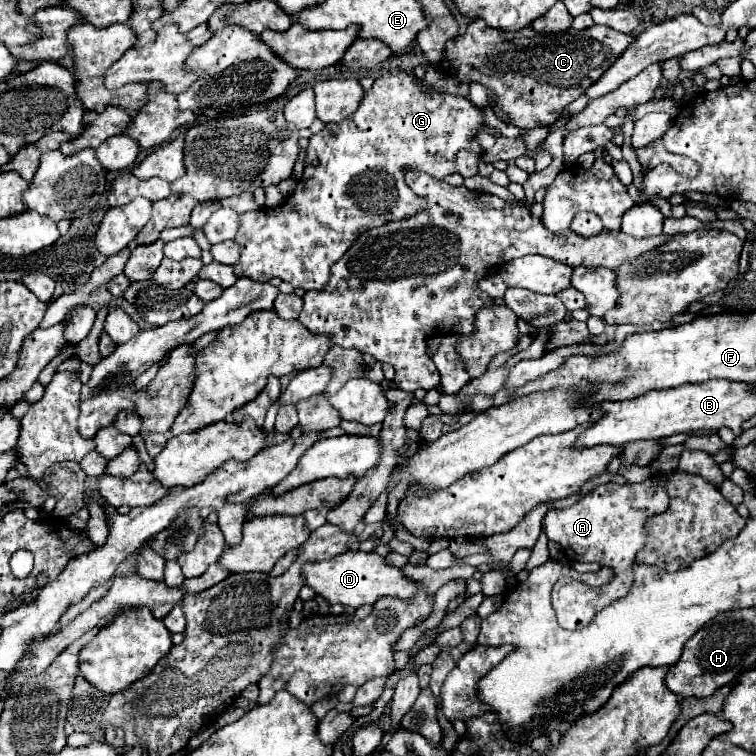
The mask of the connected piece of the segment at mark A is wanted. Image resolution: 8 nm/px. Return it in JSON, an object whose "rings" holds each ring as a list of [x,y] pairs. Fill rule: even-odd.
{"rings":[[[651,476],[639,484],[629,484],[629,482],[627,484],[601,484],[601,486],[593,488],[575,506],[565,508],[565,510],[549,510],[547,512],[547,516],[543,520],[543,528],[547,532],[547,538],[559,542],[569,560],[573,560],[573,562],[597,562],[600,566],[611,566],[615,570],[615,578],[609,584],[605,584],[603,588],[597,588],[595,596],[587,594],[587,596],[577,596],[577,600],[555,600],[555,594],[553,594],[553,608],[557,612],[557,620],[563,626],[563,616],[565,616],[565,622],[567,622],[567,626],[563,626],[563,628],[579,630],[579,628],[587,626],[591,616],[599,608],[611,604],[613,600],[617,600],[629,592],[633,560],[635,560],[639,548],[643,548],[647,542],[645,522],[657,514],[663,514],[667,508],[669,508],[669,496],[667,496],[667,490],[663,488],[663,476]]]}

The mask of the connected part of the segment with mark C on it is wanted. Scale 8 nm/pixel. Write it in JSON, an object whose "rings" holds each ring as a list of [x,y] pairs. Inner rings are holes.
{"rings":[[[477,18],[469,24],[467,32],[449,40],[445,44],[445,56],[441,60],[441,70],[455,76],[459,82],[479,82],[487,88],[487,94],[493,96],[489,106],[493,110],[501,110],[507,114],[507,124],[533,130],[537,126],[551,126],[563,112],[567,104],[579,98],[587,86],[591,86],[599,76],[619,58],[623,48],[631,44],[633,36],[623,32],[615,32],[607,26],[591,26],[585,30],[567,28],[555,34],[535,32],[531,26],[525,26],[517,32],[505,32],[499,28],[491,28],[483,18]]]}

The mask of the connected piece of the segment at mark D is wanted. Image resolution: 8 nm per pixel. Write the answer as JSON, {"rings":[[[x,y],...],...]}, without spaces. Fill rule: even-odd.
{"rings":[[[361,550],[343,552],[331,560],[303,564],[303,580],[329,604],[341,604],[341,606],[351,606],[351,608],[373,604],[379,596],[395,596],[395,598],[405,600],[415,594],[415,582],[405,578],[399,568],[387,566],[385,560],[377,556],[375,552],[367,554]]]}

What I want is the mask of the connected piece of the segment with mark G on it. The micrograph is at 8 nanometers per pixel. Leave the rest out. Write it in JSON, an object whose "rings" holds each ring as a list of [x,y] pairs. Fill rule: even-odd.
{"rings":[[[385,72],[375,80],[373,88],[365,92],[363,104],[359,104],[359,110],[355,110],[353,116],[337,124],[327,124],[319,134],[309,138],[303,178],[297,182],[295,192],[285,200],[285,204],[241,214],[239,230],[233,238],[241,248],[241,258],[233,266],[235,276],[245,276],[257,282],[281,278],[293,284],[293,288],[323,290],[329,282],[331,266],[353,246],[361,232],[389,222],[405,220],[427,208],[427,200],[417,196],[405,184],[403,168],[417,168],[425,174],[431,174],[435,180],[443,180],[455,172],[465,178],[477,174],[481,146],[473,140],[473,136],[481,126],[481,112],[469,102],[469,98],[439,94],[435,90],[425,94],[417,88],[415,76],[411,72]],[[313,156],[319,160],[315,168],[311,166]]]}

